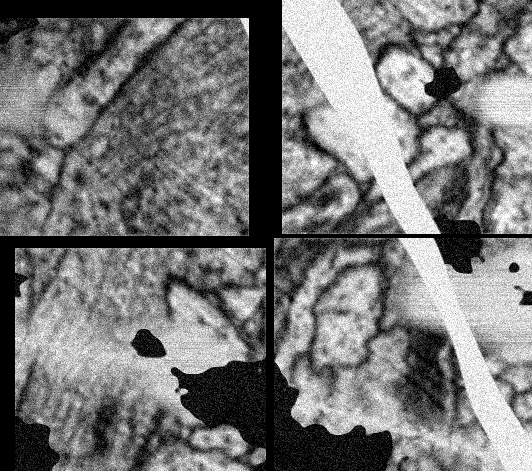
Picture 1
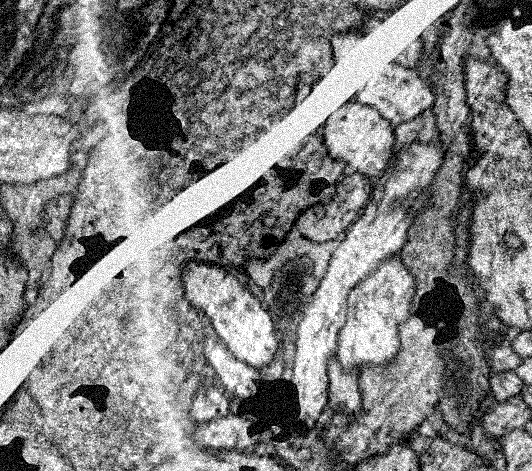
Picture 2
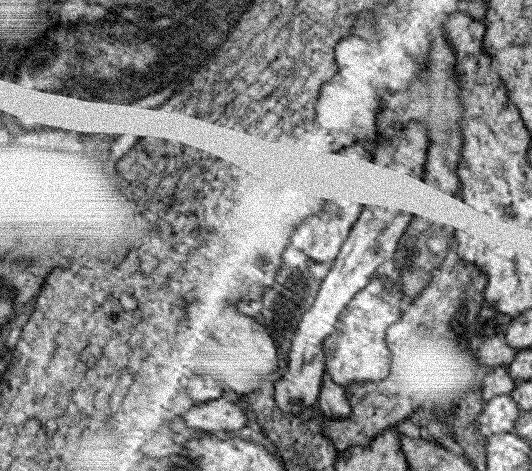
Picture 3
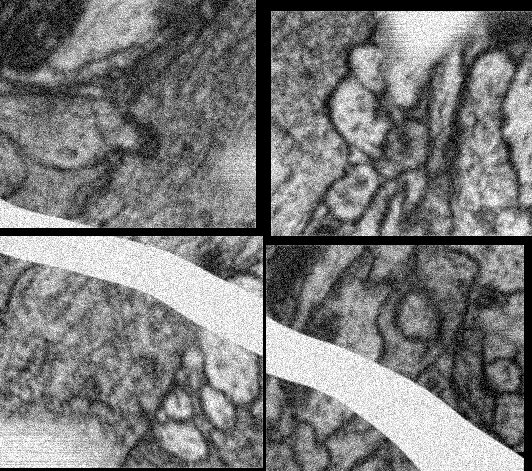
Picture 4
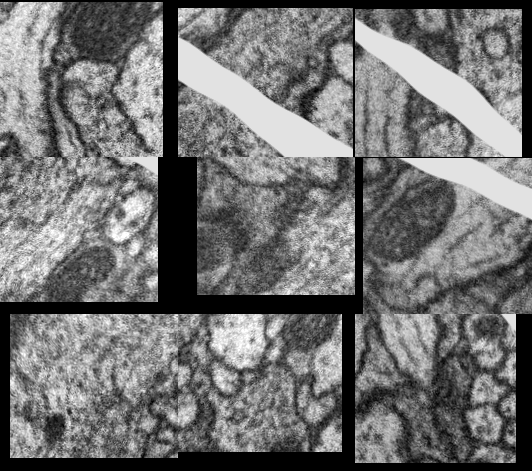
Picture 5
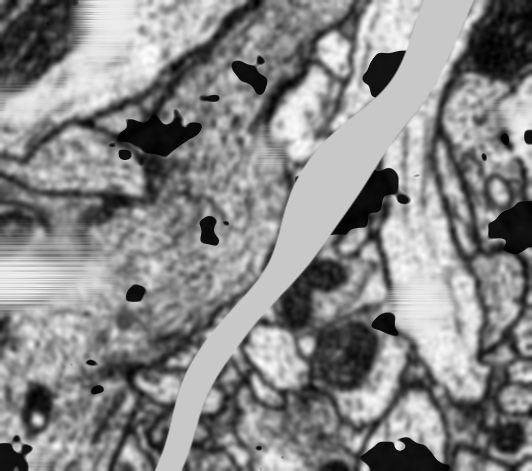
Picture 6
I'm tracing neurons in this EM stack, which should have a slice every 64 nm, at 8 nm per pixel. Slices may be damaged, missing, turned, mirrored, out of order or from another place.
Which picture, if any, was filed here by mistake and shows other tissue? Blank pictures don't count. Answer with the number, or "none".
none

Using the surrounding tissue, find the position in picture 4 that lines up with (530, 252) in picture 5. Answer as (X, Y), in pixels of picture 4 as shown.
(186, 38)

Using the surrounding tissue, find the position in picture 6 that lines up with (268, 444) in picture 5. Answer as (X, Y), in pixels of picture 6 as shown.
(313, 466)

